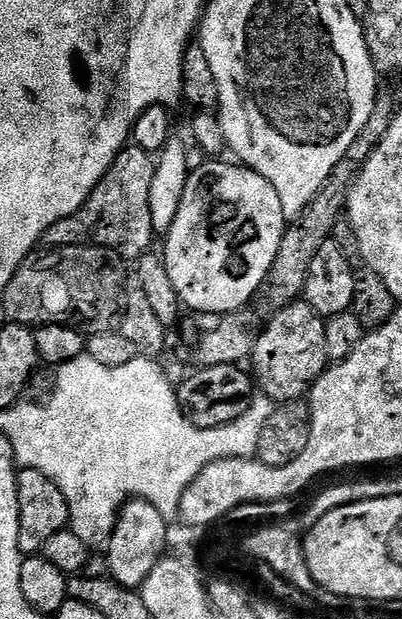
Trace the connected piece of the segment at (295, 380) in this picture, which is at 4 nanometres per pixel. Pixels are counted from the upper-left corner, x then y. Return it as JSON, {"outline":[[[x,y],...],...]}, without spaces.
{"outline":[[[305,302],[283,304],[275,312],[278,313],[267,322],[266,329],[255,339],[252,376],[261,395],[273,400],[275,405],[280,405],[288,404],[292,400],[302,400],[326,371],[328,357],[326,355],[326,320],[318,315],[318,311],[311,304]]]}

